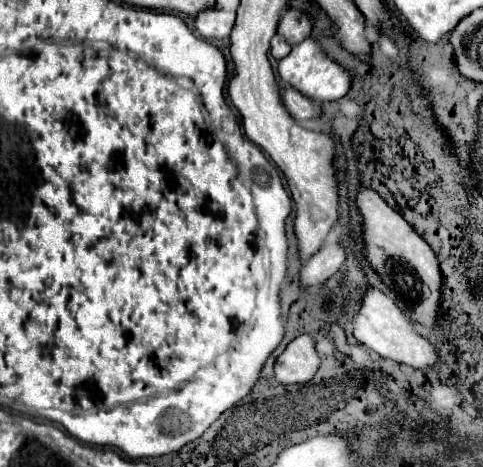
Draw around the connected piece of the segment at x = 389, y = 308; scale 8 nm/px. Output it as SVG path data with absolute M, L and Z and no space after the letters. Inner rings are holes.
M372 285L362 287L360 307L358 307L358 313L354 313L350 317L350 323L352 323L352 335L358 339L358 343L374 349L382 357L390 357L394 361L400 361L400 363L416 367L416 369L432 367L438 363L436 349L418 331L412 329L410 321L406 319L404 311L398 307L398 303Z

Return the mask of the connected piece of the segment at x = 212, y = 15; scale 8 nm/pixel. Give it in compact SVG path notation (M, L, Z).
M204 9L194 15L194 29L204 39L222 39L226 33L232 31L236 13L222 11L222 9Z

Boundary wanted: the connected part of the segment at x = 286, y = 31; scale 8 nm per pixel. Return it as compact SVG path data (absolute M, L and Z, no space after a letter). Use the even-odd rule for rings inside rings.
M294 9L284 11L280 17L280 25L278 25L276 33L280 37L284 37L284 41L288 45L296 45L310 35L310 21L300 11L294 11Z

